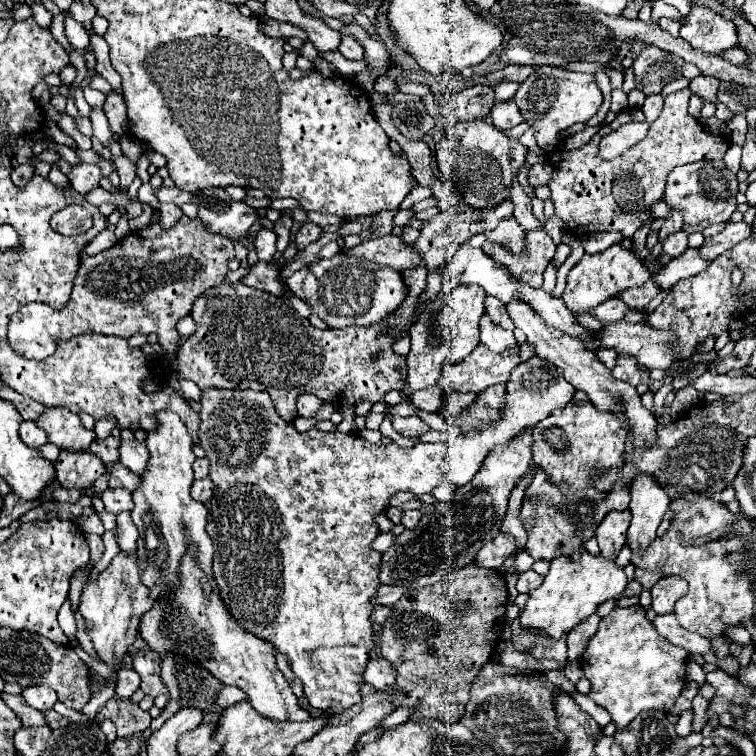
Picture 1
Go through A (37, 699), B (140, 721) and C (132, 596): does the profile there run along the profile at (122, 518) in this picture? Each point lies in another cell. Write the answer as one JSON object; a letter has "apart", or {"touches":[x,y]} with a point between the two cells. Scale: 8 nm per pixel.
{"A":"apart","B":"apart","C":{"touches":[127,552]}}

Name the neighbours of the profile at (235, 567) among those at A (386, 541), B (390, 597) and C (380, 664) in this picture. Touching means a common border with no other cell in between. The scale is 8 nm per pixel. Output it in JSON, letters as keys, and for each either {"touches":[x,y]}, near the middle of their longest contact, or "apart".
{"A":{"touches":[372,543]},"B":{"touches":[375,596]},"C":{"touches":[365,668]}}

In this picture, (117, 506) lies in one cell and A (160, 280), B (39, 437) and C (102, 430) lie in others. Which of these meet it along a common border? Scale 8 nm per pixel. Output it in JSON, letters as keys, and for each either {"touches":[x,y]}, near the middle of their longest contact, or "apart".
{"A":"apart","B":"apart","C":"apart"}

